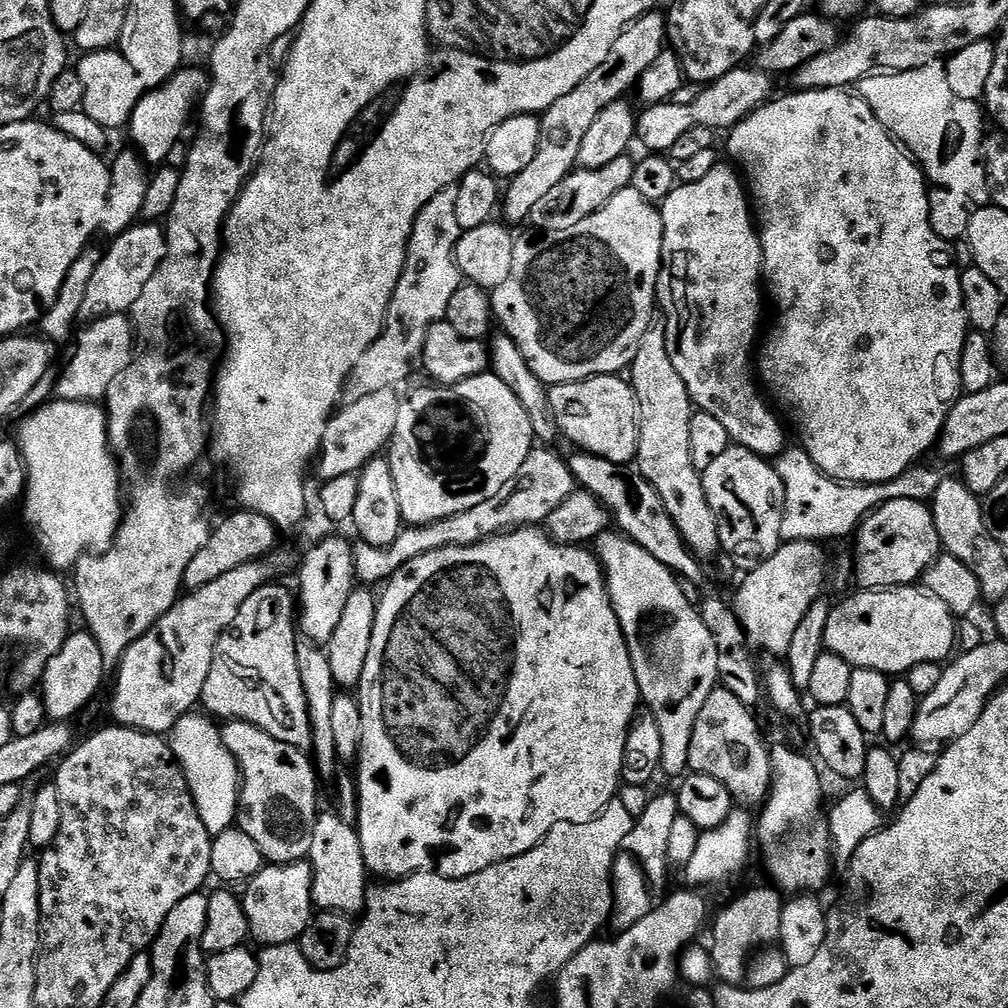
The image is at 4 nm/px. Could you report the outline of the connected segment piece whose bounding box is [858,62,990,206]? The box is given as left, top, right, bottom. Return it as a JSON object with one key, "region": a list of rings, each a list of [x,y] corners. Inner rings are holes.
{"region":[[[943,63],[927,64],[909,72],[867,76],[860,81],[858,94],[874,110],[884,129],[911,153],[933,185],[966,190],[969,201],[976,206],[989,203],[982,159],[986,116],[977,101],[958,98],[950,90],[948,70]]]}

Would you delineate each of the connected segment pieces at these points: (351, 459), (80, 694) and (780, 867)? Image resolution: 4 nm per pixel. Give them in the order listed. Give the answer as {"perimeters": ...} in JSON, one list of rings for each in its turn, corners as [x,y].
{"perimeters":[[[[377,387],[375,391],[369,396],[358,397],[353,404],[345,403],[328,421],[318,457],[321,481],[342,478],[344,472],[351,476],[357,475],[370,461],[383,453],[380,452],[383,448],[385,451],[391,445],[396,429],[397,409],[388,405],[389,389]]],[[[73,631],[62,646],[62,650],[58,650],[54,658],[50,658],[44,671],[42,695],[49,721],[71,721],[71,716],[78,715],[95,698],[96,691],[99,690],[100,683],[104,680],[104,675],[106,675],[106,669],[102,662],[102,650],[98,650],[98,642],[94,642],[91,632]]],[[[784,744],[771,745],[772,753],[772,788],[768,791],[768,799],[759,809],[758,816],[758,852],[764,855],[764,868],[773,885],[784,894],[816,894],[819,888],[834,873],[834,857],[832,855],[832,839],[828,829],[826,808],[820,805],[820,772],[817,761]]]]}

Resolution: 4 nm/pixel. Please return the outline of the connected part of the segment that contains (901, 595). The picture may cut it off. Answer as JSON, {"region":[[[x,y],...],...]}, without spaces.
{"region":[[[920,586],[856,590],[853,596],[833,607],[824,635],[827,651],[853,668],[878,670],[889,678],[906,674],[919,664],[947,661],[953,655],[952,647],[955,649],[957,644],[957,617],[952,615],[946,602],[934,598],[934,594]]]}

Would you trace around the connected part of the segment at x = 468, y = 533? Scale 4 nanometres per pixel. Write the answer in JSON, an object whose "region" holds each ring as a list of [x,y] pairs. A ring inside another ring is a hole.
{"region":[[[540,446],[533,450],[526,462],[522,462],[522,470],[518,470],[508,487],[498,490],[498,494],[482,502],[482,506],[474,506],[474,510],[466,510],[462,514],[454,514],[450,518],[442,518],[430,524],[405,527],[390,548],[378,548],[363,542],[353,543],[357,581],[364,586],[380,586],[391,580],[392,575],[402,565],[418,558],[424,552],[442,550],[450,546],[470,546],[518,528],[543,525],[550,518],[550,514],[554,514],[554,510],[558,510],[562,502],[566,502],[570,494],[578,488],[567,459],[552,451],[556,450],[548,446]]]}

